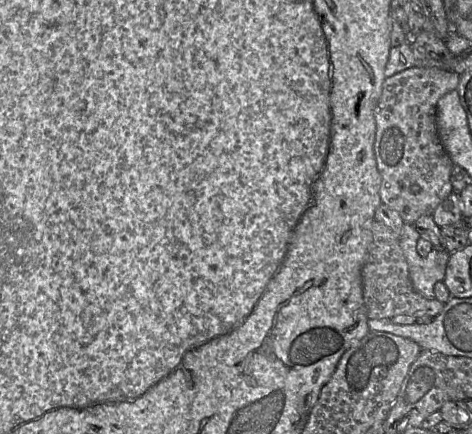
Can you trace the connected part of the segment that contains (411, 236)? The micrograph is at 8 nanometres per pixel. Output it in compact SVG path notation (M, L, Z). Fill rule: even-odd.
M404 223L402 233L400 236L400 246L402 248L404 257L408 264L409 276L413 285L413 288L420 293L426 299L432 299L435 297L434 285L439 281L443 281L445 277L446 265L449 260L450 254L446 250L432 248L429 254L422 258L417 252L417 241L420 238L419 232L414 225Z

